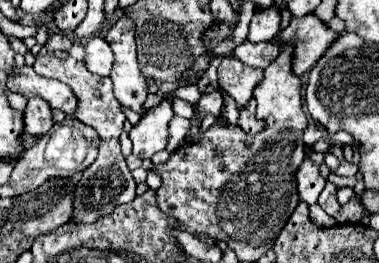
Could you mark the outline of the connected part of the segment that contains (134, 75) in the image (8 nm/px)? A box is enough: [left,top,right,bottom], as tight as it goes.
[105,16,149,116]

